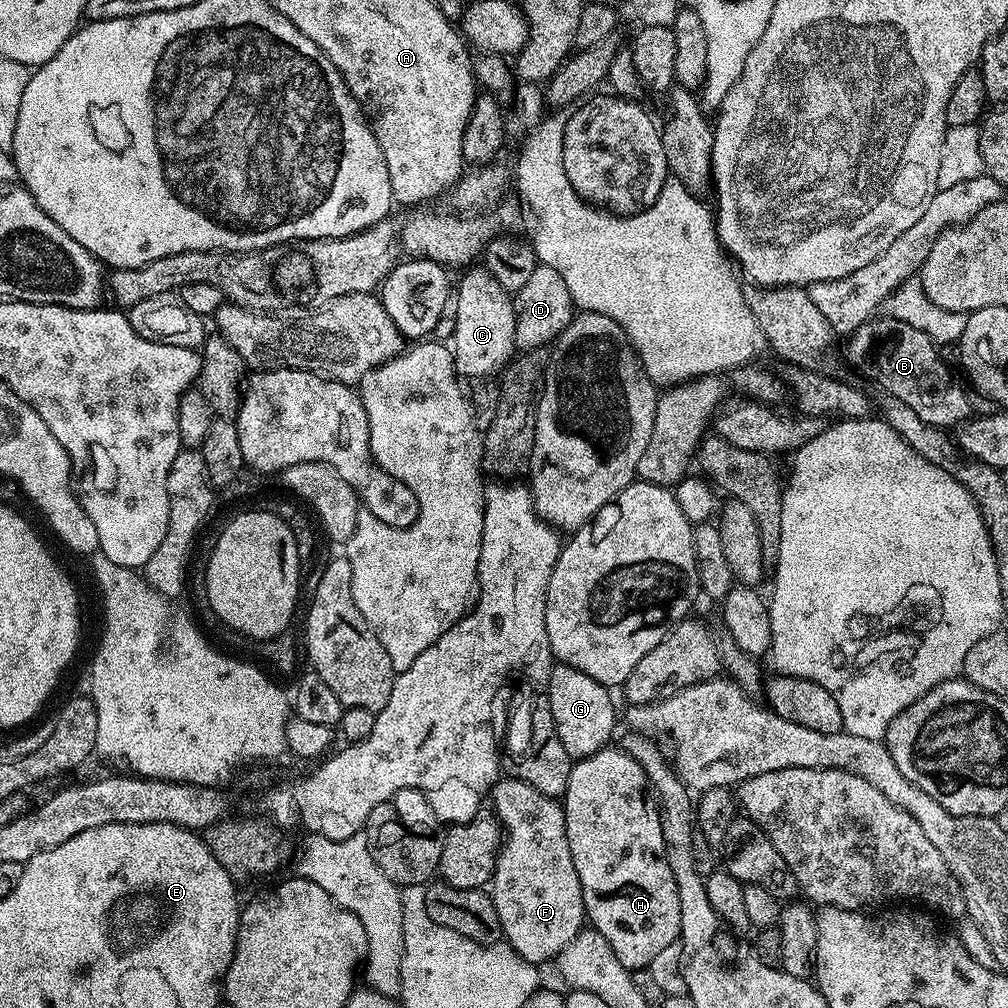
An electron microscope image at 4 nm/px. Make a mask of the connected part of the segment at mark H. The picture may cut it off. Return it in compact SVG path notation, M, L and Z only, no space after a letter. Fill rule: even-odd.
M609 746L573 763L562 803L566 842L570 842L570 858L574 858L578 882L582 882L587 923L610 942L625 968L648 968L654 957L680 935L678 886L674 886L670 862L666 862L660 810L655 795L650 791L648 775L623 747Z

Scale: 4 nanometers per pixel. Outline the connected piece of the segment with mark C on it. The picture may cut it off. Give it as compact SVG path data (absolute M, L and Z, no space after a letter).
M476 266L465 271L464 277L460 280L460 285L454 288L454 306L456 302L456 344L454 343L454 359L456 371L461 377L464 376L488 376L491 372L499 373L513 359L517 351L516 335L514 326L516 325L516 315L512 305L512 296L483 267Z

